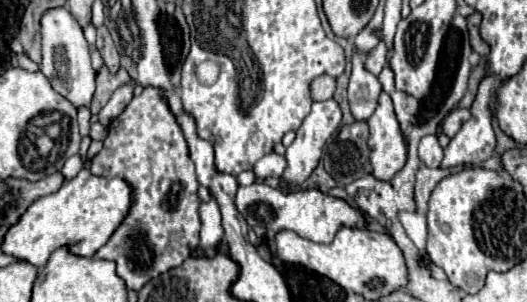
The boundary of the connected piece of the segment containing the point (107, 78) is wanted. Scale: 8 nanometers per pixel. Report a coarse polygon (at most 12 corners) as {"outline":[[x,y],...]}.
{"outline":[[106,65],[96,73],[96,93],[90,103],[96,115],[118,87],[134,83],[122,67],[110,73]]}

